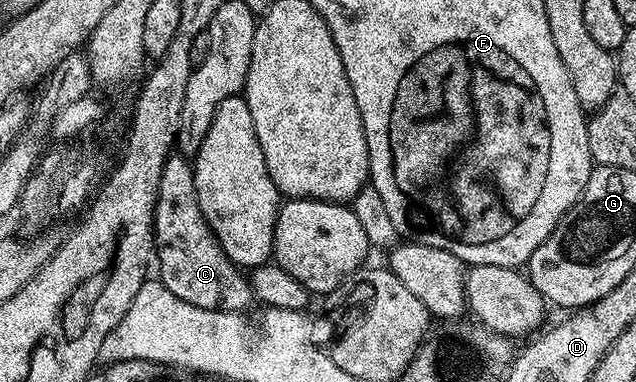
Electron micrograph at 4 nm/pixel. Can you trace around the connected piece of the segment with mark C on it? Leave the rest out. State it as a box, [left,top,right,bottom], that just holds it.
[154,155,255,311]

